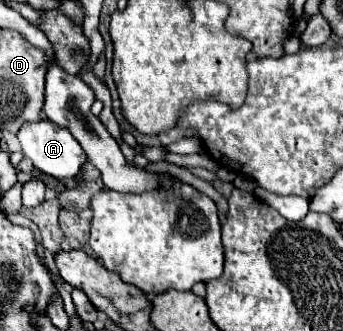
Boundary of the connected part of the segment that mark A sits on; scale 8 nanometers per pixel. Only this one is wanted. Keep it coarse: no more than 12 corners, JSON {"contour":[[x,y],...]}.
{"contour":[[48,119],[18,131],[24,157],[56,179],[72,179],[86,153]]}

